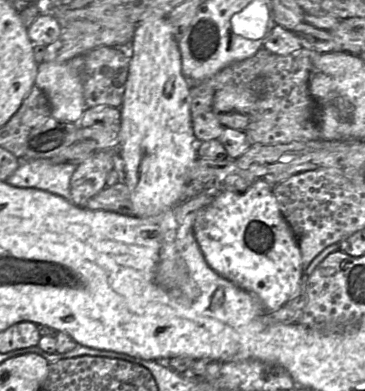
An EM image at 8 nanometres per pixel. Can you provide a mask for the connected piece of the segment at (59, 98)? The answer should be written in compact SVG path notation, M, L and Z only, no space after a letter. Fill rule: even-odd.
M83 55L65 62L38 65L35 86L45 94L51 117L63 123L78 123L86 109L81 69Z

